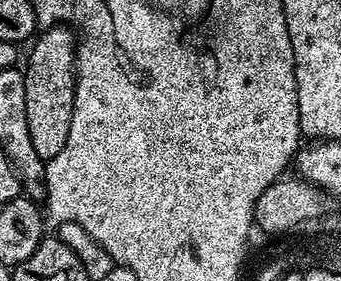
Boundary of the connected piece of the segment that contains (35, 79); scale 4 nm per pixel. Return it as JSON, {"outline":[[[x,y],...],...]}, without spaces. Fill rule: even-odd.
{"outline":[[[66,26],[48,28],[41,34],[42,37],[39,35],[29,45],[31,46],[30,57],[27,60],[25,57],[24,60],[24,86],[26,87],[24,102],[28,118],[28,134],[32,138],[32,150],[36,150],[36,154],[40,154],[40,158],[48,162],[56,158],[60,150],[64,150],[68,142],[68,130],[72,126],[75,59],[70,56],[67,58],[66,52],[68,46],[75,45],[76,40],[71,29]]]}

